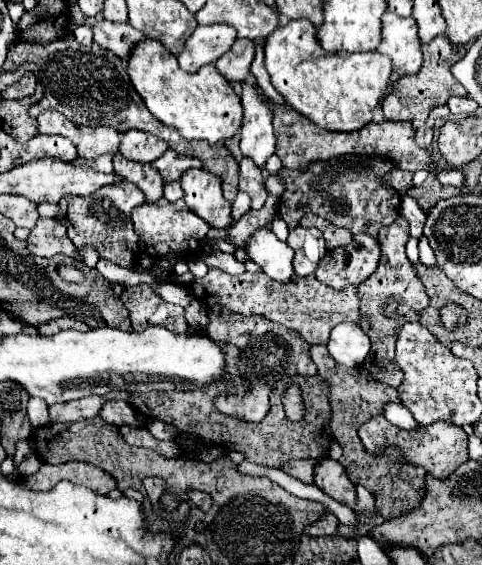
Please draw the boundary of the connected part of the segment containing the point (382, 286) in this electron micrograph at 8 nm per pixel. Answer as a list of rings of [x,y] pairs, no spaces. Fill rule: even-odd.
[[[398,217],[394,225],[380,229],[378,233],[378,243],[382,247],[380,265],[374,275],[370,275],[362,285],[358,285],[358,297],[360,297],[360,323],[358,325],[362,327],[362,331],[366,331],[366,335],[372,341],[372,351],[370,351],[370,357],[364,361],[364,365],[368,367],[370,375],[376,381],[390,385],[394,389],[404,379],[404,373],[394,359],[398,323],[418,321],[422,311],[428,307],[424,285],[406,257],[406,251],[404,251],[406,241],[408,241],[408,221],[404,217]]]

